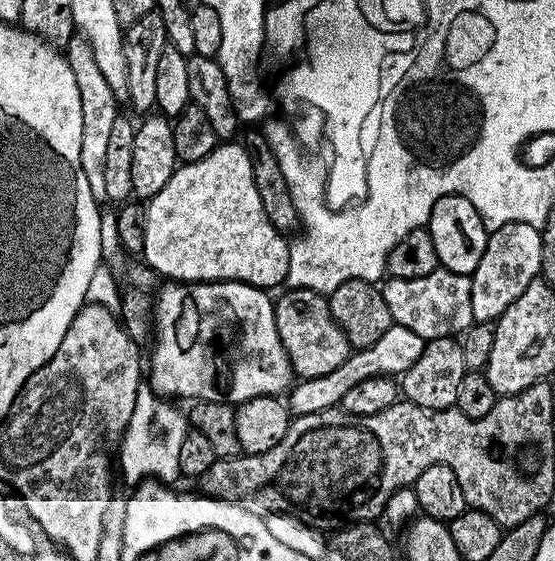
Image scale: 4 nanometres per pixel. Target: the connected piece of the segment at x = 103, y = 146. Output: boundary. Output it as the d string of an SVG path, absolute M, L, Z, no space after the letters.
M73 37L66 48L66 58L74 73L74 81L78 81L78 97L82 101L82 169L92 192L103 197L106 193L106 153L110 132L118 117L118 97L110 85L106 85L106 77L102 77L102 69L98 69L98 61L94 61L94 49L90 49L85 39Z

